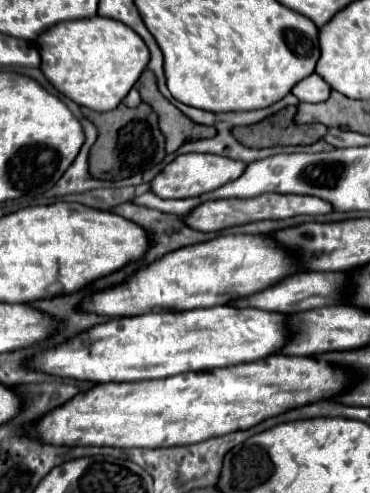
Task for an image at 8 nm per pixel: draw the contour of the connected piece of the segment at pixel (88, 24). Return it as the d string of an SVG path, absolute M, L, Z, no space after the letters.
M103 16L51 26L37 38L37 46L41 50L41 70L55 90L97 112L117 108L149 62L145 42L131 28Z

